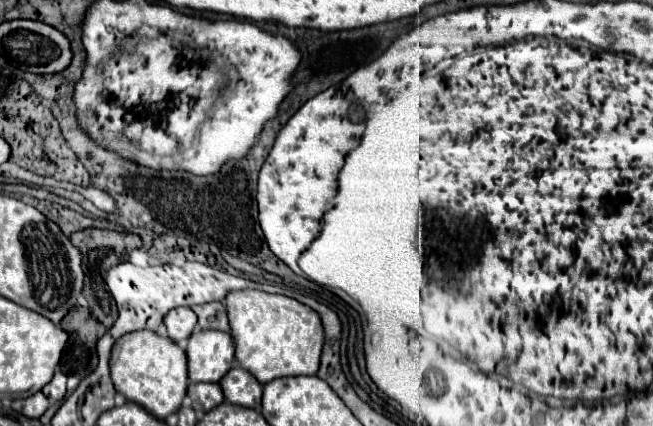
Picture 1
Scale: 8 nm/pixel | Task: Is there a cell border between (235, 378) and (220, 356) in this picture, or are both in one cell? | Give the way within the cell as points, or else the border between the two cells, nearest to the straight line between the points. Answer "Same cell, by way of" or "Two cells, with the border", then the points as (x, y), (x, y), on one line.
Two cells, with the border (219, 383), (221, 381), (221, 378), (223, 378), (223, 376), (225, 376), (225, 374), (227, 374), (227, 372), (229, 372), (229, 370), (235, 365)

